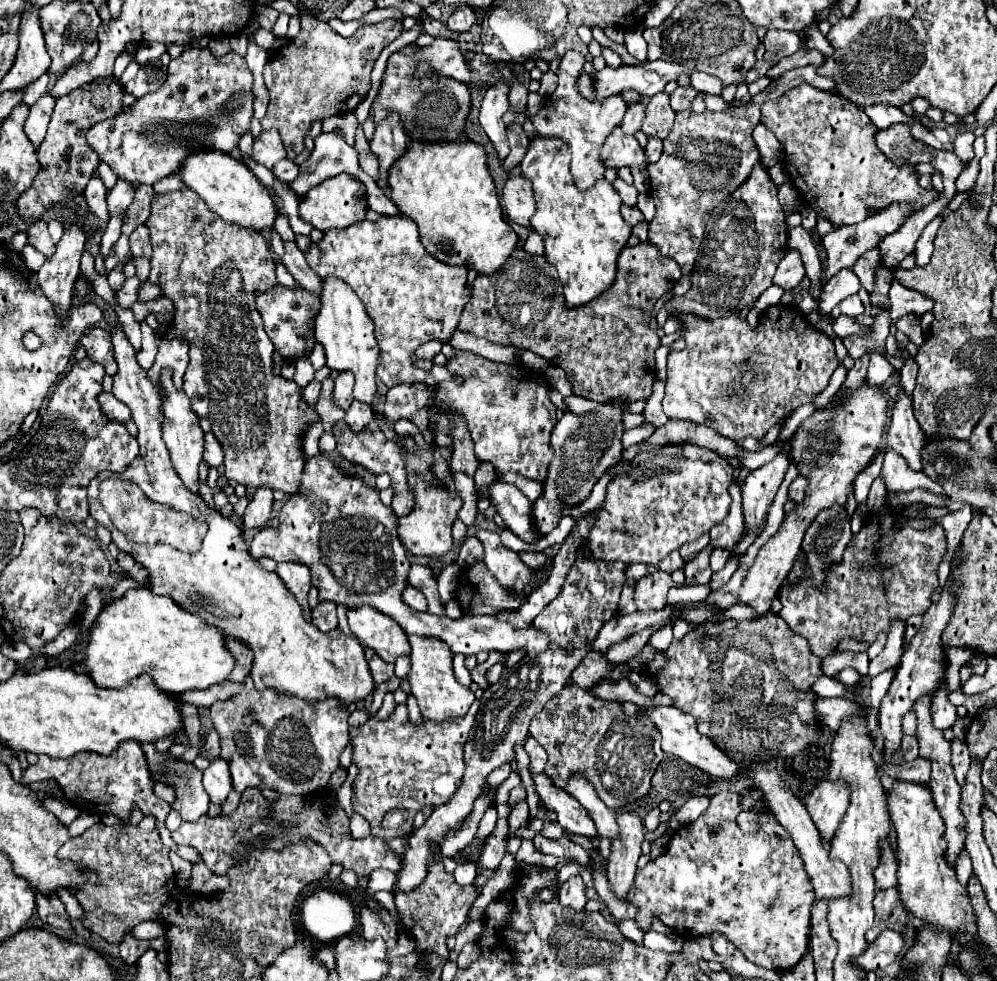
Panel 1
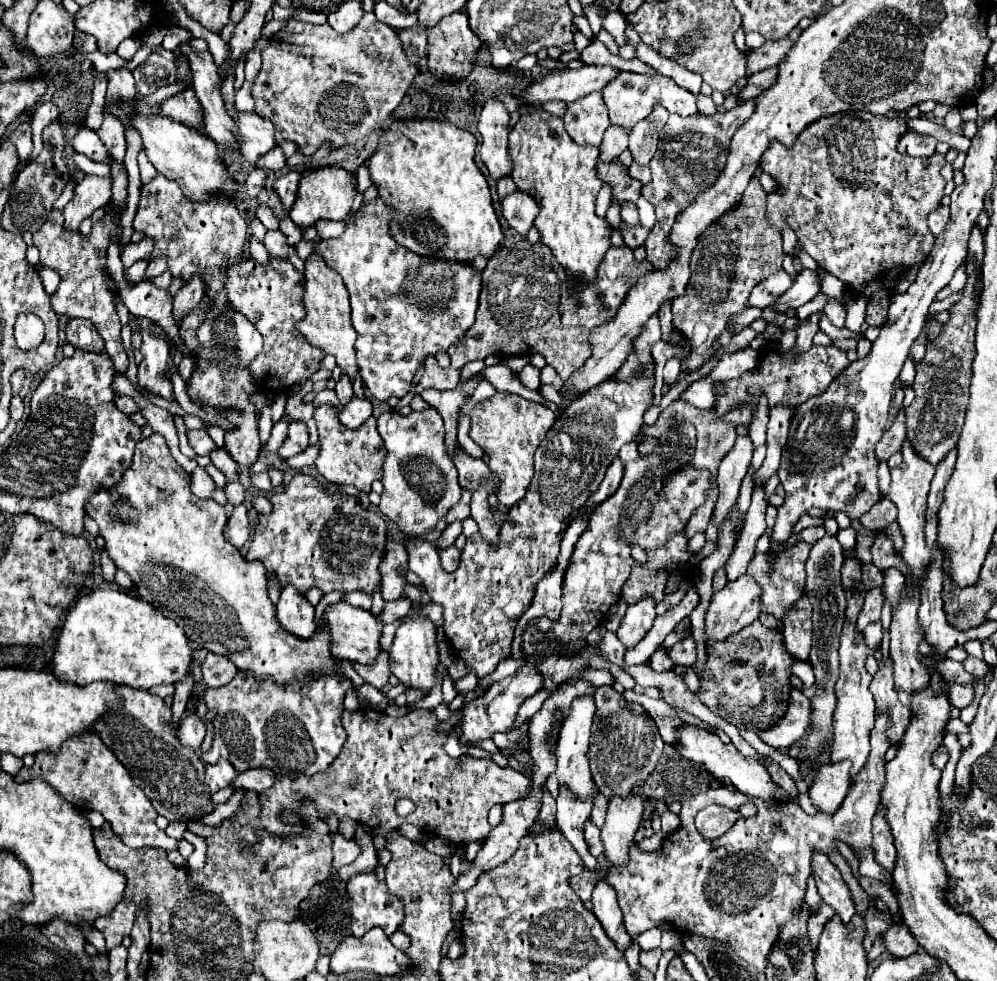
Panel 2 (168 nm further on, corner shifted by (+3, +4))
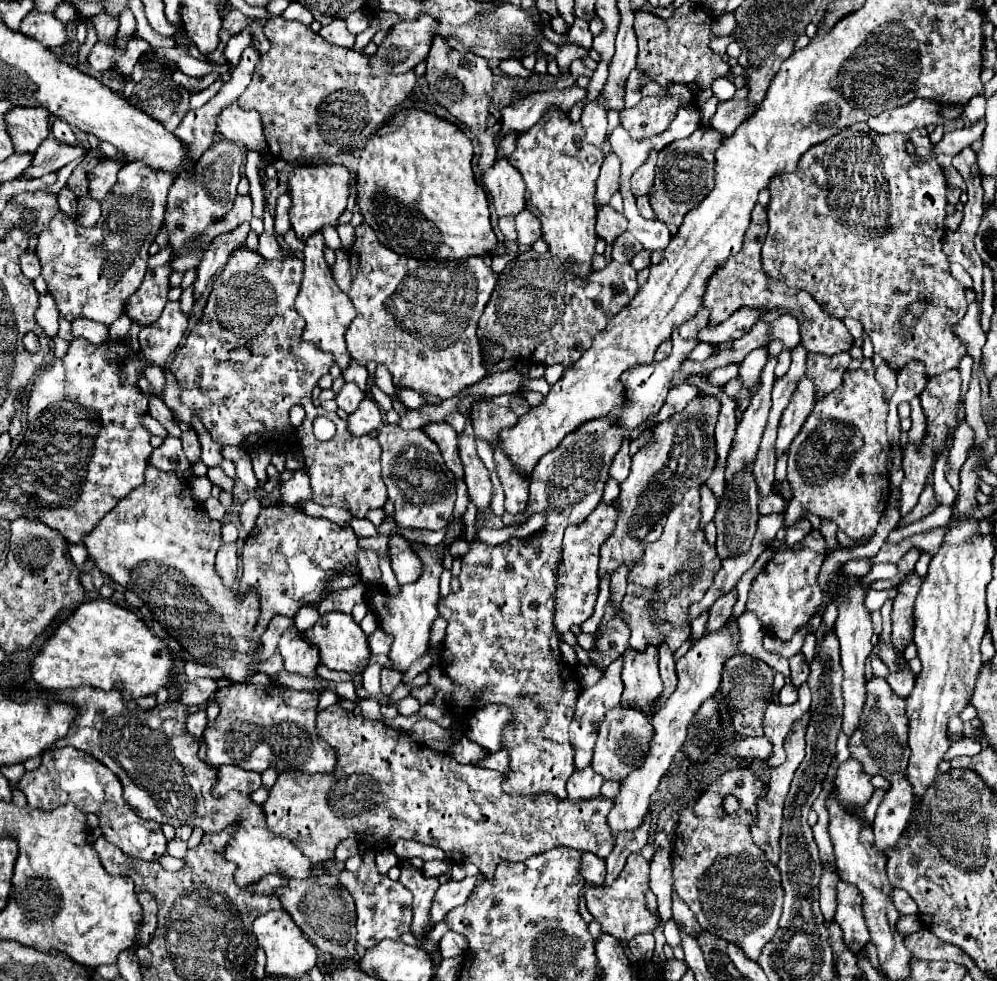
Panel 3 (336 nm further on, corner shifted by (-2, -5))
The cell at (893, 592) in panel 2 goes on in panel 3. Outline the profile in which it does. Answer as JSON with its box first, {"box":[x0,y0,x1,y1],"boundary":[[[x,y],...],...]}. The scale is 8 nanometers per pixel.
{"box":[867,564,897,578],"boundary":[[[875,564],[867,576],[869,578],[895,578],[897,564]]]}

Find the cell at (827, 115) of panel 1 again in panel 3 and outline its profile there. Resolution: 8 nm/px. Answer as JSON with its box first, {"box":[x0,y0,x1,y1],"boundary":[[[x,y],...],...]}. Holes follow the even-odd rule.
{"box":[761,122,967,376],"boundary":[[[859,122],[859,124],[853,124],[851,128],[845,128],[843,132],[835,134],[831,140],[825,140],[823,144],[815,144],[815,148],[807,150],[801,160],[799,160],[799,166],[795,172],[791,174],[783,174],[783,176],[773,176],[771,178],[771,184],[769,184],[769,192],[771,192],[771,202],[767,206],[767,216],[769,216],[769,232],[767,232],[767,238],[765,238],[765,244],[763,244],[763,250],[761,250],[761,256],[763,256],[763,268],[769,276],[773,278],[779,278],[783,280],[787,286],[793,286],[793,288],[801,288],[801,290],[807,290],[811,292],[811,296],[819,302],[819,306],[829,312],[831,316],[837,316],[837,318],[845,318],[845,316],[851,316],[851,318],[857,318],[865,332],[871,336],[871,342],[875,346],[875,354],[883,356],[893,370],[899,370],[903,368],[911,358],[917,358],[917,360],[923,360],[925,362],[925,370],[927,370],[927,376],[937,376],[937,374],[943,374],[951,368],[955,368],[959,364],[959,360],[965,356],[965,348],[961,348],[961,340],[953,334],[953,324],[957,324],[965,312],[967,312],[967,300],[965,300],[965,288],[961,282],[957,282],[951,272],[949,272],[949,260],[943,252],[943,238],[945,238],[945,228],[943,228],[943,220],[947,216],[947,200],[945,200],[945,192],[947,192],[947,180],[943,176],[943,170],[939,168],[935,156],[929,152],[931,148],[931,140],[927,136],[925,130],[917,130],[917,156],[913,154],[907,154],[905,150],[905,144],[911,140],[913,136],[909,134],[879,134],[875,130],[871,130],[865,122]],[[927,298],[929,300],[929,306],[925,310],[925,314],[921,316],[921,320],[915,324],[915,330],[911,330],[909,334],[903,334],[901,332],[901,326],[899,326],[899,320],[901,316],[907,312],[907,304],[915,302],[915,300],[923,300]]]}

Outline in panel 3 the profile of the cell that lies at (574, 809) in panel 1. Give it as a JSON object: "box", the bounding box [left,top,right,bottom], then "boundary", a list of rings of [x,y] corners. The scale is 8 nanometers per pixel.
{"box":[581,852,605,886],"boundary":[[[583,852],[581,874],[587,882],[601,886],[603,880],[605,880],[605,860],[599,860],[599,856],[595,856],[593,852]]]}

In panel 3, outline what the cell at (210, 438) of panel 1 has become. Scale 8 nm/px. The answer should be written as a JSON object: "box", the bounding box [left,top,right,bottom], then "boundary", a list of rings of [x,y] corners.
{"box":[181,430,201,464],"boundary":[[[187,430],[181,434],[181,440],[183,440],[183,452],[187,456],[187,460],[191,464],[199,462],[201,460],[201,442],[199,442],[199,436],[195,430]]]}

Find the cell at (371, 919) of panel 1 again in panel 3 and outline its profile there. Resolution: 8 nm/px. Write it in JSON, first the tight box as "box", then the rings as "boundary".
{"box":[339,852,411,948],"boundary":[[[373,852],[363,854],[363,864],[355,872],[343,870],[339,874],[339,882],[351,892],[355,906],[357,906],[357,944],[363,948],[371,948],[383,938],[397,940],[401,932],[410,931],[411,918],[411,890],[407,890],[399,880],[393,882],[387,874],[379,874],[375,868]]]}

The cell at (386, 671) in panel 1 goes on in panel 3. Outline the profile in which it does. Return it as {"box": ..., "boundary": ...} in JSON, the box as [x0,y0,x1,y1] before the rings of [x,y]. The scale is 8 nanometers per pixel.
{"box":[381,668,401,696],"boundary":[[[389,668],[381,670],[381,690],[385,696],[391,696],[399,682],[401,682],[401,674],[397,670],[389,670]]]}

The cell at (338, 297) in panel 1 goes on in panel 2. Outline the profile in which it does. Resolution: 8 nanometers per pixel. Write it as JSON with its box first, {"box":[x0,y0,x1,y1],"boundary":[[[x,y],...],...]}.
{"box":[298,255,358,379],"boundary":[[[310,255],[310,259],[304,261],[304,279],[306,279],[306,291],[304,291],[304,309],[306,309],[306,319],[302,319],[298,323],[298,329],[302,331],[302,335],[306,335],[306,339],[310,339],[310,343],[314,343],[314,347],[322,347],[322,351],[326,351],[326,355],[334,355],[338,367],[342,369],[342,373],[350,375],[354,379],[358,365],[356,365],[356,355],[354,355],[354,331],[352,331],[352,323],[350,323],[350,299],[348,299],[348,291],[342,283],[342,277],[332,271],[330,267],[326,267],[324,259],[320,255]]]}

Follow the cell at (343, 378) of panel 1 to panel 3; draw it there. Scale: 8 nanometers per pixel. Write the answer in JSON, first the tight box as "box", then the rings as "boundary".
{"box":[335,382,365,414],"boundary":[[[347,382],[347,384],[343,386],[343,390],[341,390],[341,394],[339,394],[335,400],[337,400],[339,408],[343,408],[347,414],[351,414],[351,412],[357,410],[357,406],[359,406],[359,402],[361,402],[363,398],[365,398],[365,392],[361,392],[361,390],[357,388],[357,384]]]}

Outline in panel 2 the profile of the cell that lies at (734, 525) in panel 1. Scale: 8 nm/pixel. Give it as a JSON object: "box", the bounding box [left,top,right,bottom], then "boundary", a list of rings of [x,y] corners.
{"box":[712,435,752,527],"boundary":[[[738,435],[734,447],[728,451],[728,455],[720,461],[718,467],[718,503],[712,513],[712,521],[720,527],[726,515],[730,513],[730,507],[736,503],[738,487],[742,483],[742,477],[746,475],[752,459],[752,441],[748,435]]]}

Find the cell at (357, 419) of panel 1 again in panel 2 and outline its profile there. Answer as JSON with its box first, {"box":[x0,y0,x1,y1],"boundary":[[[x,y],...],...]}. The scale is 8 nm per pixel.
{"box":[340,397,372,429],"boundary":[[[352,397],[352,401],[348,405],[344,405],[344,409],[340,411],[340,421],[344,427],[348,429],[356,429],[360,427],[368,417],[372,415],[372,403],[368,397]]]}

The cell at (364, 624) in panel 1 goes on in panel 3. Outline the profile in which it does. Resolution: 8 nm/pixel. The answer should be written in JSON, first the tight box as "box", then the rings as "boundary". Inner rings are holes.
{"box":[303,612,371,674],"boundary":[[[329,612],[325,616],[319,618],[319,622],[305,630],[303,636],[315,644],[321,652],[321,664],[325,664],[329,670],[343,670],[349,674],[359,674],[369,666],[369,658],[371,658],[371,650],[367,644],[367,634],[361,630],[361,626],[343,612]],[[339,666],[363,666],[363,668],[339,668]]]}

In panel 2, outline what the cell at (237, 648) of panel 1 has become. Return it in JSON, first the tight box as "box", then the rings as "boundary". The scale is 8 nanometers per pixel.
{"box":[202,653,238,687],"boundary":[[[208,653],[202,663],[202,679],[204,679],[206,687],[222,687],[222,685],[230,683],[230,679],[234,679],[236,671],[238,669],[230,663],[230,659],[226,659],[222,655],[214,655],[214,653]]]}

